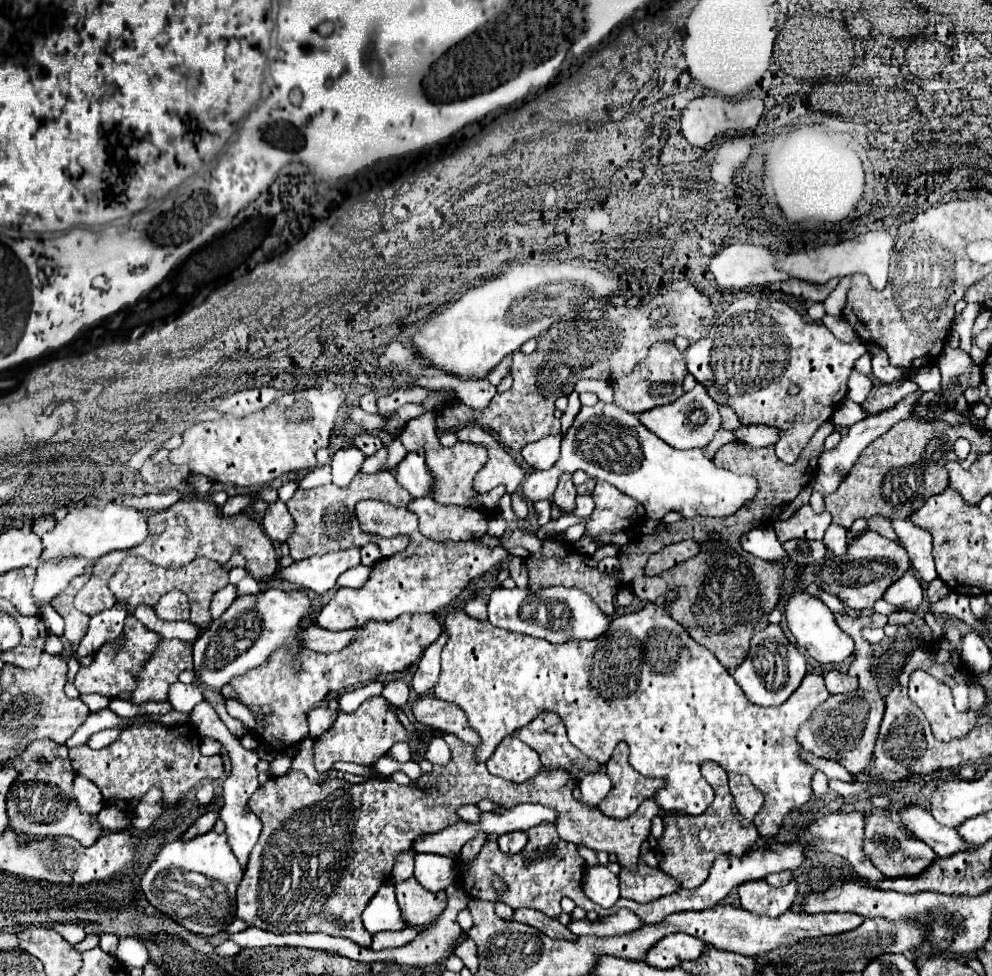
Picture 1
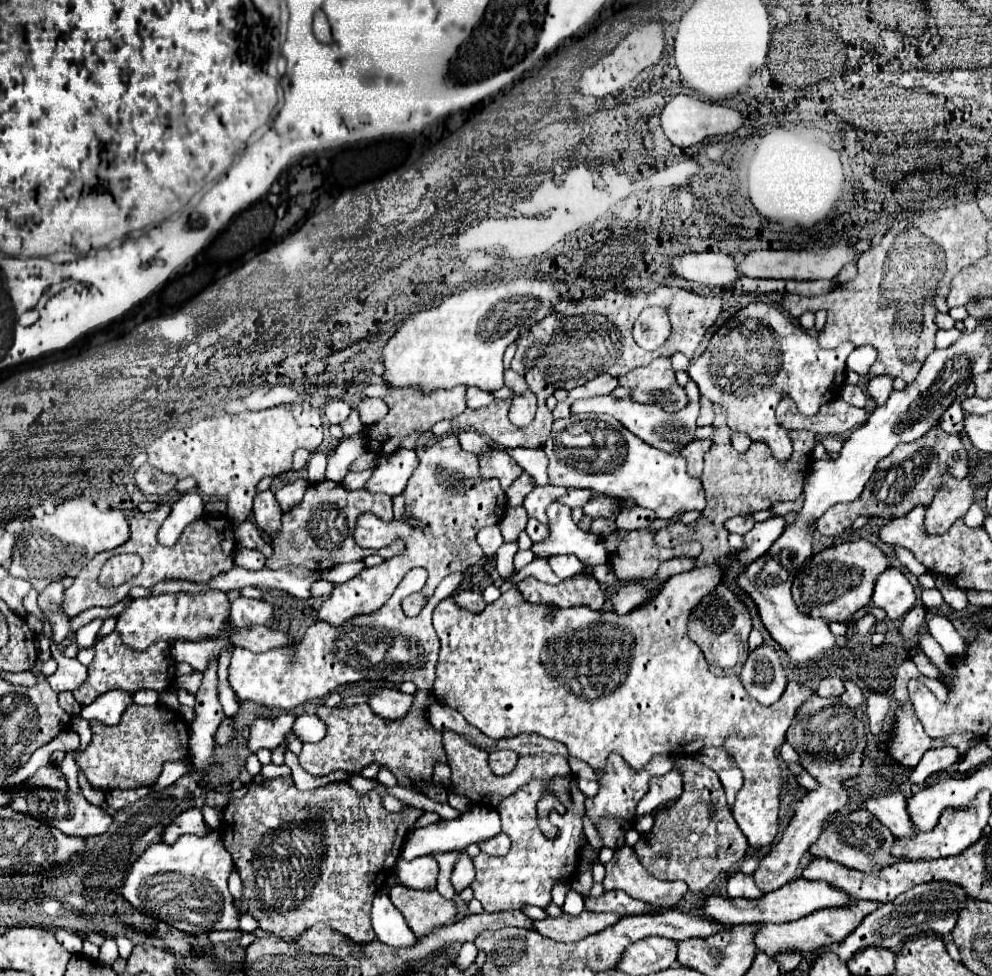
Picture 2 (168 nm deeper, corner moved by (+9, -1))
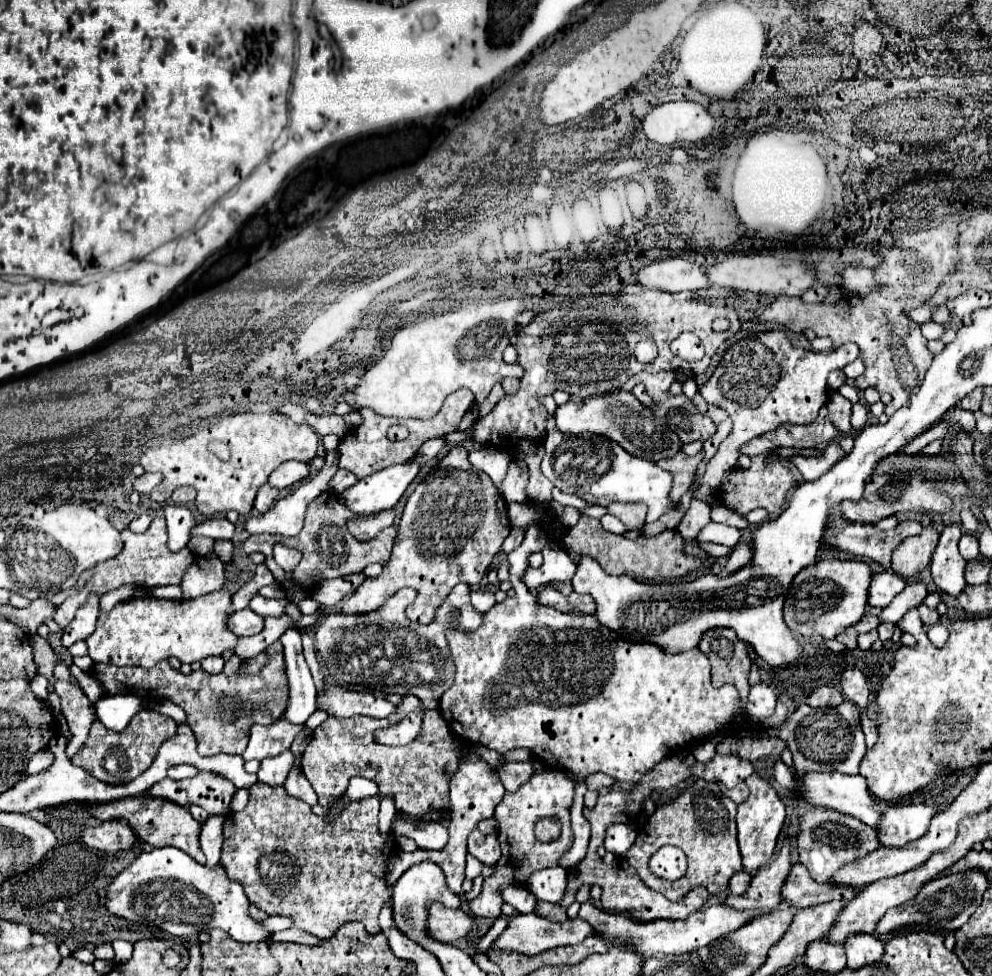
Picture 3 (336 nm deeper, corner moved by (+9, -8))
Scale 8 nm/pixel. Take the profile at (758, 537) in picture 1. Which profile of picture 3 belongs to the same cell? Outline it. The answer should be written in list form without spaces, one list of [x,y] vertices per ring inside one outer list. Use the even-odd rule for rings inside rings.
[[[699,543],[699,547],[701,547],[704,551],[707,552],[708,555],[714,558],[726,557],[731,553],[731,548],[716,544],[716,543]]]

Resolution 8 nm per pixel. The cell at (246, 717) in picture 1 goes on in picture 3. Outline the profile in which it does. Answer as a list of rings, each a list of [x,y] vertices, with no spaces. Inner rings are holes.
[[[279,719],[273,725],[253,725],[251,727],[251,737],[249,745],[243,753],[243,759],[267,759],[283,753],[285,749],[291,747],[295,735],[303,729],[303,725],[291,725],[285,719]]]

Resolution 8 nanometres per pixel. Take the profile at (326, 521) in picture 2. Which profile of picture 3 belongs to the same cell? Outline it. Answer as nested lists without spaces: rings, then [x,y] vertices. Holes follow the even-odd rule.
[[[325,491],[321,493],[317,499],[313,499],[307,507],[307,513],[305,513],[305,527],[301,529],[299,535],[295,537],[279,537],[279,535],[269,535],[269,533],[261,533],[261,535],[251,535],[243,549],[247,553],[255,553],[255,551],[261,551],[267,559],[265,559],[265,565],[269,567],[269,571],[275,575],[275,579],[283,579],[285,577],[285,571],[279,569],[279,565],[275,563],[273,559],[273,545],[275,543],[283,543],[283,545],[289,545],[289,547],[295,547],[303,553],[303,559],[301,563],[295,567],[293,575],[297,579],[297,583],[301,587],[305,587],[307,591],[311,591],[311,587],[319,585],[321,581],[325,579],[333,579],[333,577],[343,577],[343,575],[353,575],[353,573],[361,573],[367,565],[371,563],[381,563],[385,565],[389,561],[389,555],[391,555],[391,547],[393,547],[393,541],[397,537],[397,529],[391,525],[391,527],[385,527],[377,537],[369,539],[369,541],[359,541],[355,539],[349,529],[347,529],[347,521],[349,519],[355,519],[355,513],[349,511],[349,507],[345,507],[337,493],[335,491]]]

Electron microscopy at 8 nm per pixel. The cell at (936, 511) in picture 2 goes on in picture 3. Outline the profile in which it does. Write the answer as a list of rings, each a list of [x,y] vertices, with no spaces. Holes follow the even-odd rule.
[[[929,525],[923,527],[921,535],[915,535],[915,537],[907,537],[895,551],[893,551],[893,563],[891,563],[891,569],[903,577],[913,577],[917,575],[919,571],[923,571],[929,561],[931,561],[931,555],[935,551],[939,543],[939,533],[931,527],[929,531]]]

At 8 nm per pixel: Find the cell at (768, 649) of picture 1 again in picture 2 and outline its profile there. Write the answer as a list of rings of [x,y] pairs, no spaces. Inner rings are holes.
[[[767,644],[759,646],[749,654],[739,678],[745,690],[763,706],[775,704],[787,686],[787,678],[779,664],[779,656]]]

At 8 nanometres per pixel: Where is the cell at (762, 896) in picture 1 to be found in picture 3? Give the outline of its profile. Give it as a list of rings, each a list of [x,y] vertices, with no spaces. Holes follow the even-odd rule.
[[[735,873],[729,881],[729,891],[733,895],[743,895],[749,889],[749,881],[751,881],[749,873]]]

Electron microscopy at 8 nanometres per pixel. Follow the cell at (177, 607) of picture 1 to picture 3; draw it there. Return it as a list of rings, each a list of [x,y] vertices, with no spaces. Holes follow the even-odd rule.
[[[213,591],[197,599],[167,601],[153,597],[137,597],[119,603],[111,613],[101,613],[95,633],[87,639],[89,657],[95,663],[109,665],[139,665],[153,667],[161,659],[177,657],[181,663],[195,663],[223,651],[235,651],[241,641],[239,635],[227,627],[227,611],[231,595]]]

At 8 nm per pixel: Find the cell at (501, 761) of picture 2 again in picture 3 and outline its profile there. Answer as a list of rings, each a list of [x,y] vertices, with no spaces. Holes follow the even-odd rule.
[[[505,763],[497,769],[497,773],[505,789],[513,793],[519,789],[519,785],[529,781],[529,777],[533,775],[533,765],[531,763]]]

